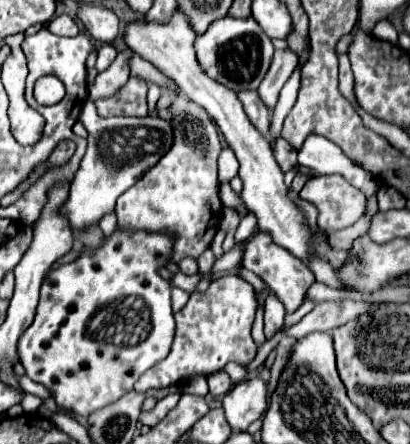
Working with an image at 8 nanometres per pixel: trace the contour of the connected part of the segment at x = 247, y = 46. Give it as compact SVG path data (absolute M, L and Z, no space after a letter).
M224 17L220 21L214 21L206 29L206 33L196 37L194 51L196 59L200 61L200 67L208 73L208 77L220 81L222 85L236 93L244 89L258 89L274 55L270 37L260 29L260 25L252 17L248 19Z

